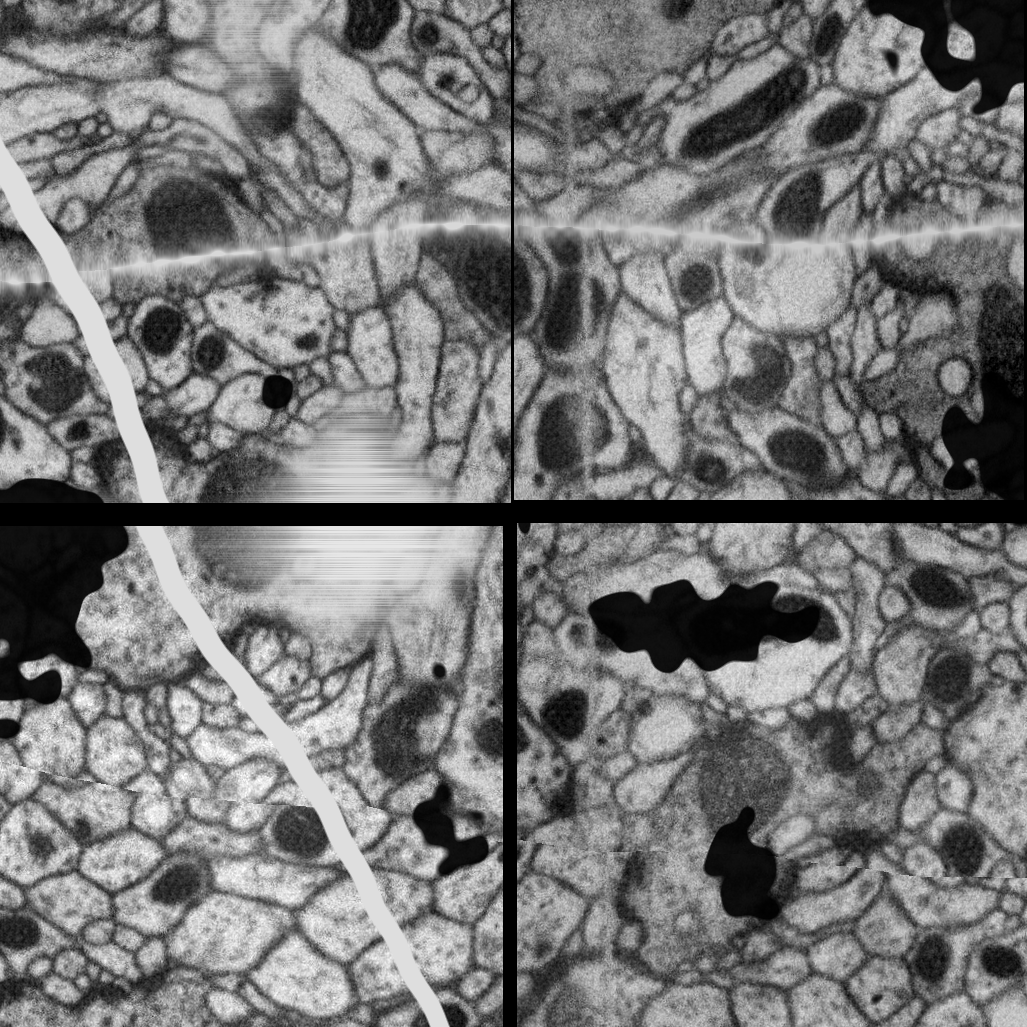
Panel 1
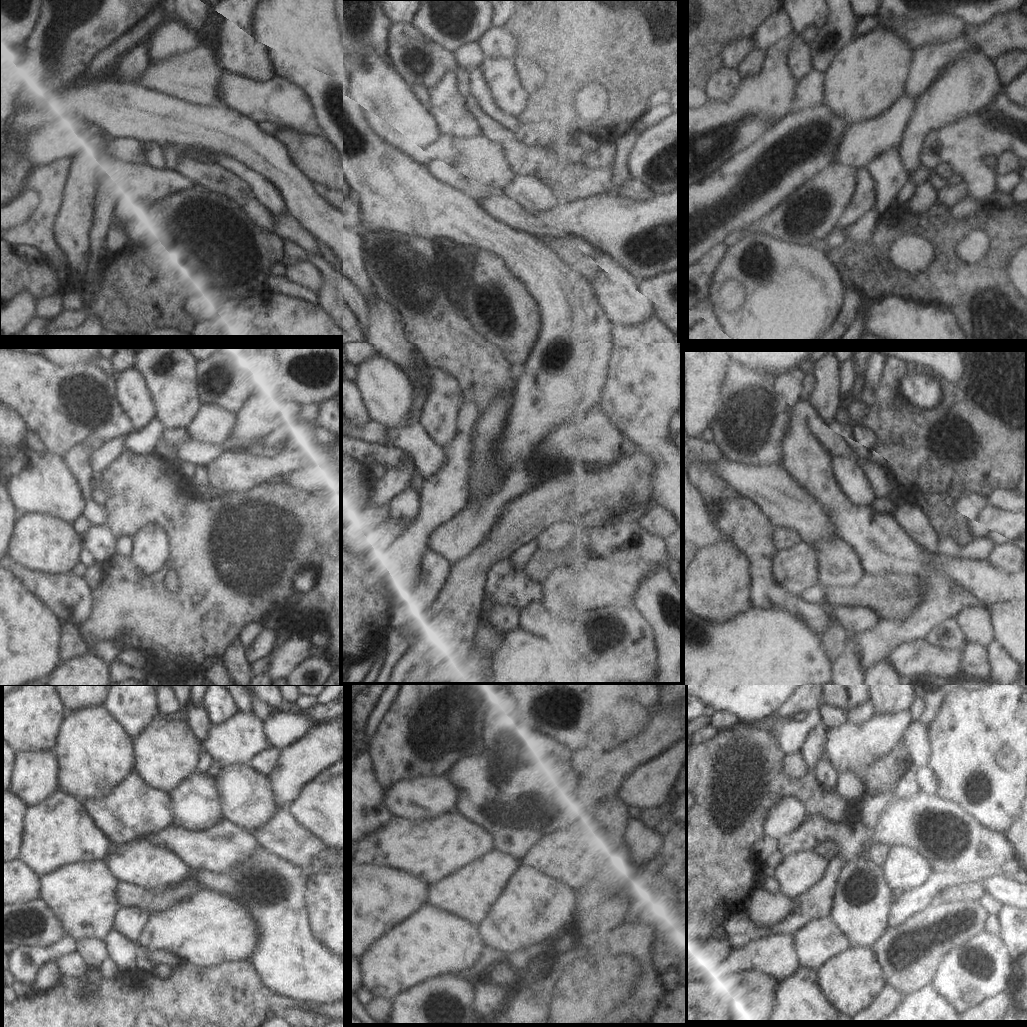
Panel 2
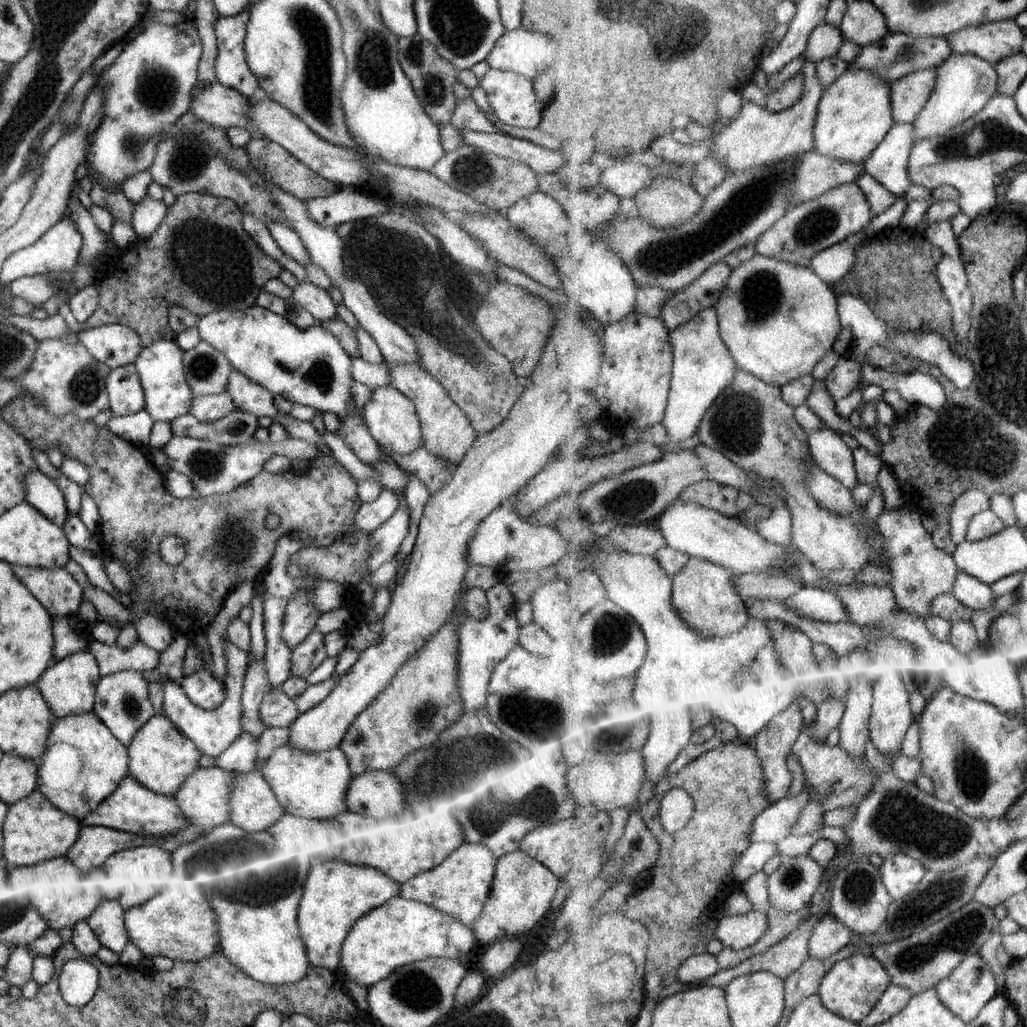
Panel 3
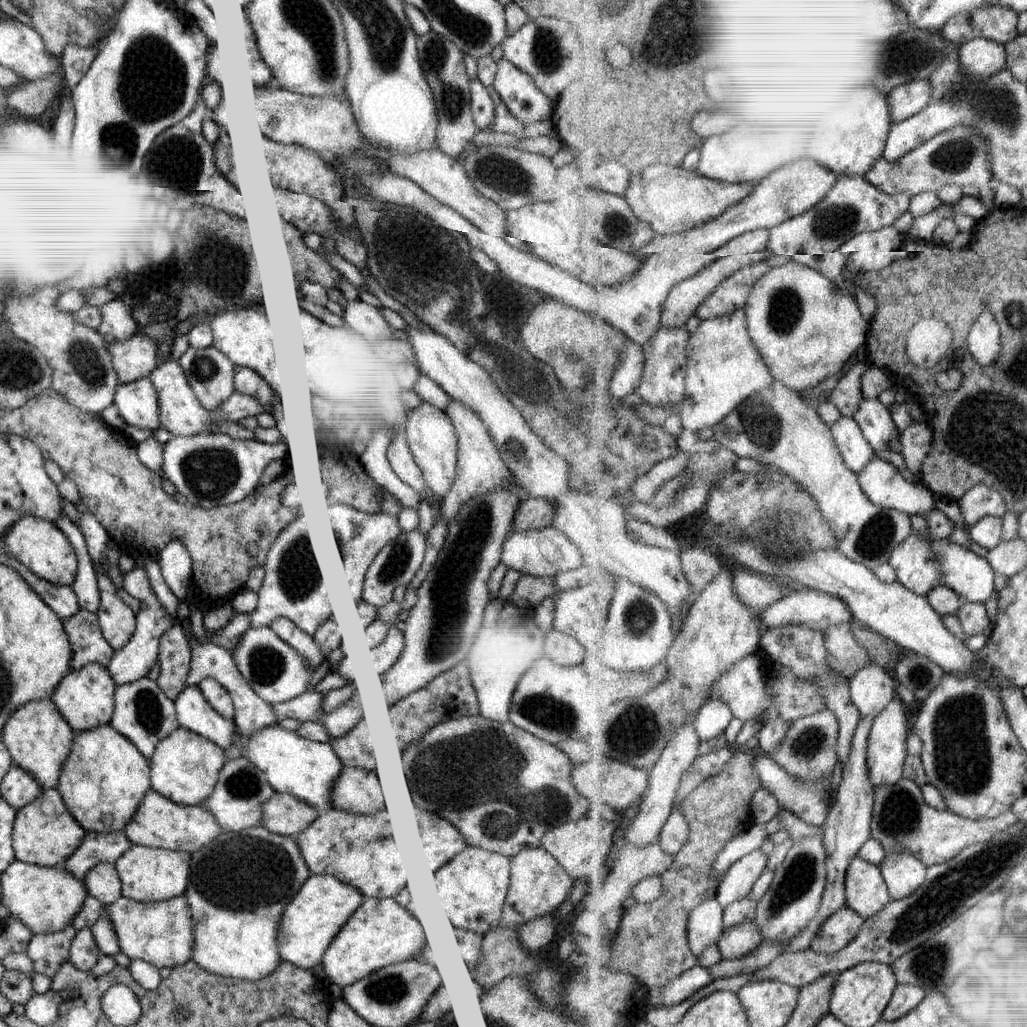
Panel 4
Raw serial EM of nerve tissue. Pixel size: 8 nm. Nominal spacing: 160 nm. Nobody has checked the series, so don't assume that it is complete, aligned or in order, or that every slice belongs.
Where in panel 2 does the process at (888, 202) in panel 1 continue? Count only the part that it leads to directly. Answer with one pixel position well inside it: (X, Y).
(912, 256)

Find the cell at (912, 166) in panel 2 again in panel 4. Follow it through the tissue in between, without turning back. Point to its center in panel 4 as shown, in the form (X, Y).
(982, 58)

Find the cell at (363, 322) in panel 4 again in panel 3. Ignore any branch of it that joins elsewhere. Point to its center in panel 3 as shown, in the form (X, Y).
(316, 301)

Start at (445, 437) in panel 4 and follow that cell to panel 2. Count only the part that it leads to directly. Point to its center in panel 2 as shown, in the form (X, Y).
(387, 394)

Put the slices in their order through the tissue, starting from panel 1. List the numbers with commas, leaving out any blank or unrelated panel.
1, 2, 3, 4

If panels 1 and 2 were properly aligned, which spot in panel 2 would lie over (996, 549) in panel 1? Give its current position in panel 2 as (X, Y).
(983, 557)

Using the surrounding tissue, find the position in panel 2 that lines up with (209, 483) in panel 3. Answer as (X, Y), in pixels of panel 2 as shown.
(224, 496)

